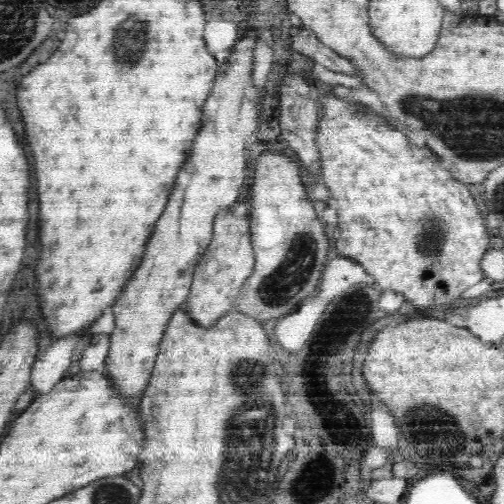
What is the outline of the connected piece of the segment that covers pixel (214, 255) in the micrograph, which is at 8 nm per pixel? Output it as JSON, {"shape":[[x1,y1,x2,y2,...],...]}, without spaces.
{"shape":[[218,214,213,224,213,238,197,264,189,290,188,304,192,316,202,324,214,324,226,312,233,310,244,280,249,278,255,266,255,254,248,230,248,218,234,218,232,214]]}

